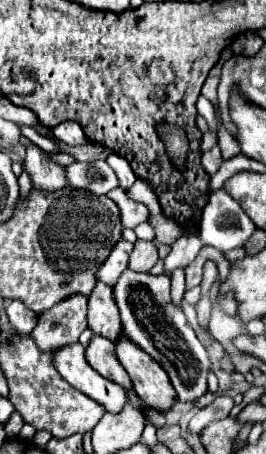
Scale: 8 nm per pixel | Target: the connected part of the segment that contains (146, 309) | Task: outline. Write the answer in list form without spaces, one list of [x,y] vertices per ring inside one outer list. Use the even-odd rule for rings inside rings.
[[[123,270],[113,286],[113,296],[121,312],[121,322],[125,334],[133,338],[153,360],[161,364],[167,372],[179,402],[189,402],[207,392],[207,372],[209,358],[199,342],[195,330],[189,326],[181,308],[177,308],[169,298],[171,276],[169,274],[151,274],[151,272],[133,272]]]

